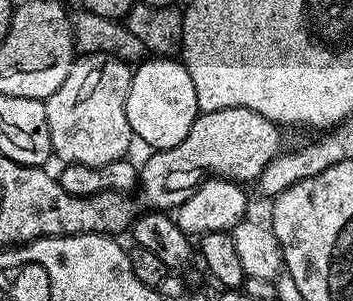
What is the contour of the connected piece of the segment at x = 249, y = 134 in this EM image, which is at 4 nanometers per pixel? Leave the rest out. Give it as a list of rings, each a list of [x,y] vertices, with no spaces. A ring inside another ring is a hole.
[[[251,108],[206,109],[198,113],[191,132],[175,148],[153,150],[145,167],[140,167],[139,191],[149,205],[146,207],[157,212],[173,212],[211,175],[240,184],[256,183],[263,168],[282,153],[281,133],[278,123],[259,116],[259,112],[251,112]]]

